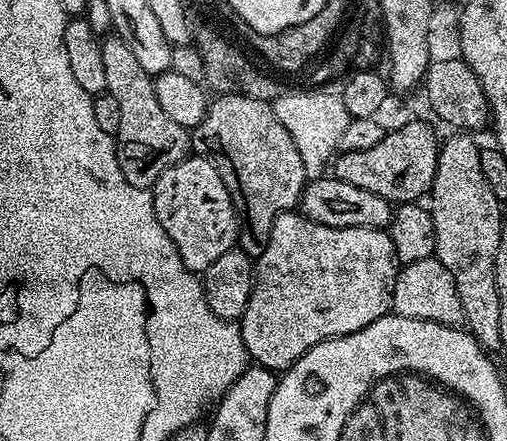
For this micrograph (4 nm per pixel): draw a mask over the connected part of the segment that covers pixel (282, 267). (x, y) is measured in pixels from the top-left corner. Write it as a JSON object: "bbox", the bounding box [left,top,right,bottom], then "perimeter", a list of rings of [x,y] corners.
{"bbox":[241,212,399,372],"perimeter":[[[302,212],[279,214],[269,232],[269,244],[255,262],[255,283],[241,319],[245,348],[252,363],[282,372],[309,348],[330,338],[345,336],[373,324],[391,310],[395,278],[399,275],[393,240],[387,230],[333,228],[309,220]]]}

